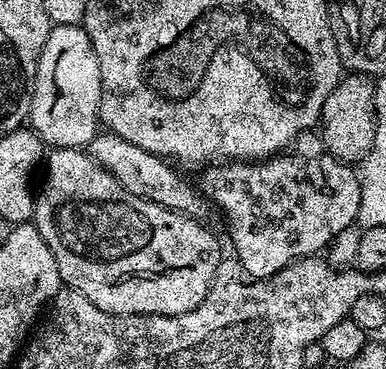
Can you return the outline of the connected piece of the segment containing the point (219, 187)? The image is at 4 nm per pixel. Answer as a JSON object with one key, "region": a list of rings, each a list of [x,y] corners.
{"region":[[[315,131],[303,132],[290,150],[266,160],[224,162],[217,168],[206,196],[224,211],[232,248],[251,279],[264,280],[287,264],[323,253],[335,236],[356,223],[360,205],[357,169],[332,156]]]}

